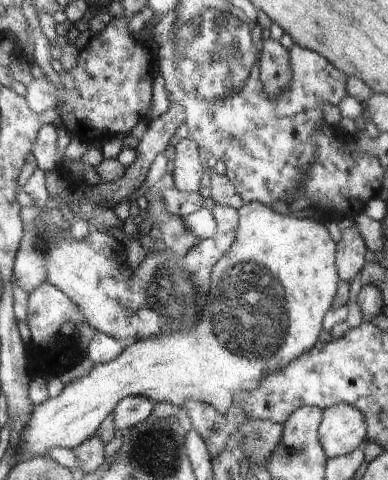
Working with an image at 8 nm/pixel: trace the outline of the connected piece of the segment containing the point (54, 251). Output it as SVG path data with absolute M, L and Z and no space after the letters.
M215 204L212 208L218 230L212 238L201 240L183 258L176 257L174 253L157 246L145 257L139 268L132 269L126 264L124 246L120 237L115 234L96 231L91 229L83 240L72 237L70 230L60 232L60 237L49 237L47 260L47 283L62 290L75 302L83 312L85 321L96 332L103 333L116 340L128 337L146 339L162 333L176 333L178 330L189 329L200 320L200 312L208 308L206 298L210 275L214 267L234 246L239 228L239 212L237 209Z

